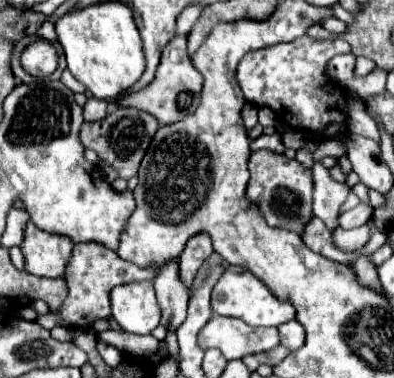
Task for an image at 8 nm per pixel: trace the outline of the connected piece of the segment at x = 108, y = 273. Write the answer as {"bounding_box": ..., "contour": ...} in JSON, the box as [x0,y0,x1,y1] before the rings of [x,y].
{"bounding_box":[36,243,156,329],"contour":[[[78,243],[74,245],[71,259],[66,267],[66,282],[68,295],[66,301],[62,303],[62,309],[58,313],[48,311],[46,315],[38,317],[36,321],[44,329],[54,329],[54,327],[78,327],[78,329],[92,329],[94,321],[98,319],[108,319],[110,317],[110,291],[118,285],[126,283],[138,283],[146,279],[154,279],[156,271],[154,269],[140,269],[134,263],[122,261],[114,251],[106,249],[104,245],[98,243]]]}

